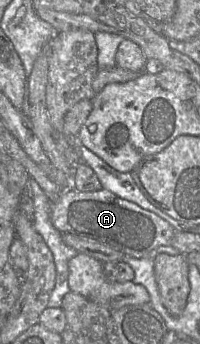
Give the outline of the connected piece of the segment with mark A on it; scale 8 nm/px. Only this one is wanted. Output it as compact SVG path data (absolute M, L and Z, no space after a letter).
M74 188L63 190L59 198L51 203L50 217L54 227L62 233L71 233L97 240L122 252L126 256L134 258L152 257L152 252L158 247L171 246L173 237L177 232L169 222L157 214L143 209L132 201L120 198L103 188L91 192L78 191Z

